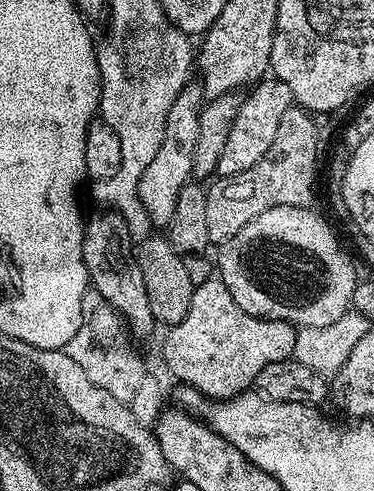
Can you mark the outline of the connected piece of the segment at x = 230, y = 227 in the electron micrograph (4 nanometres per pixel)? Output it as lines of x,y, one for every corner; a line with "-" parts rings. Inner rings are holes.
299,105
286,109
278,124
278,137
266,149
258,165
237,175
217,178
206,190
206,222
212,243
223,245
254,217
275,207
308,207
316,191
316,158
320,155
320,131
311,114

